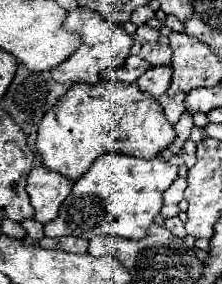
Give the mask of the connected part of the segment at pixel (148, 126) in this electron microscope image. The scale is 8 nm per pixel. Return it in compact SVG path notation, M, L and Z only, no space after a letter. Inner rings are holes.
M99 81L95 85L73 85L57 105L43 115L37 131L37 151L49 169L77 181L91 163L105 153L115 151L151 159L169 147L173 139L175 129L165 119L157 99L145 95L135 83Z

